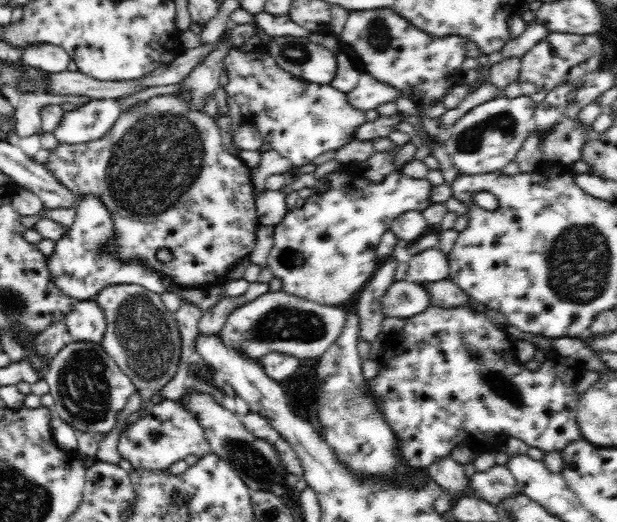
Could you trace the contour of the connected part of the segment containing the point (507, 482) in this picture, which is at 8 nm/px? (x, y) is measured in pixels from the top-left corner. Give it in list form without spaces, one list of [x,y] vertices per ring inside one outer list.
[[[494,465],[486,472],[478,472],[470,478],[471,494],[486,502],[498,505],[506,497],[522,493],[515,476],[505,465]]]

